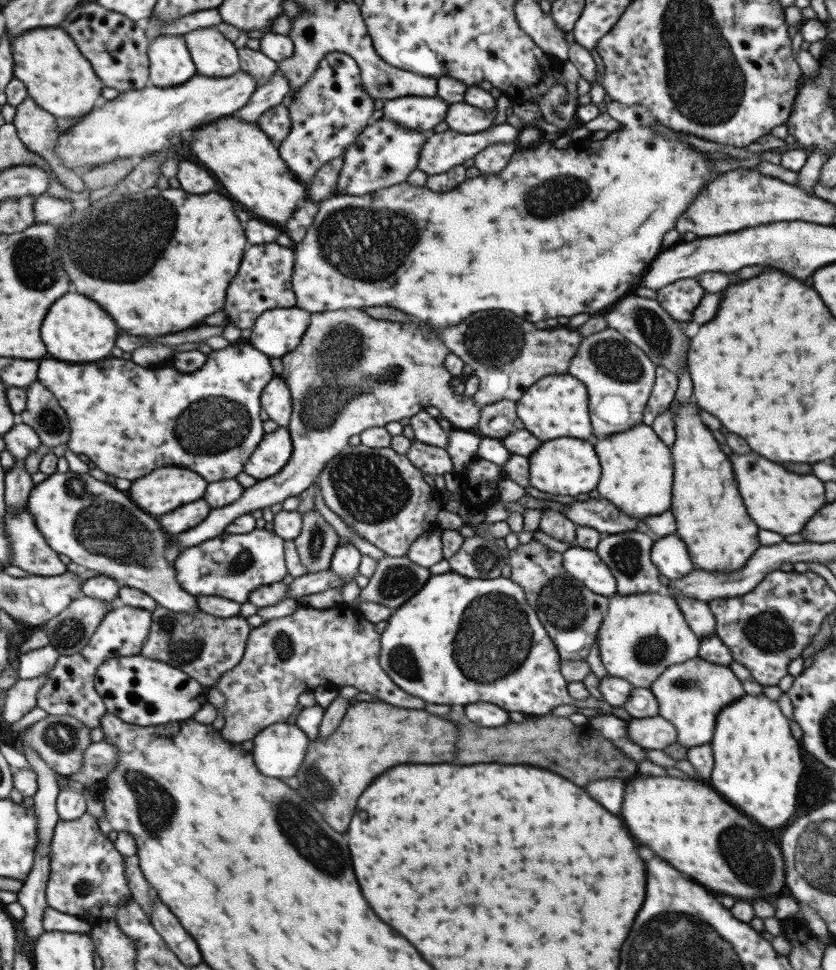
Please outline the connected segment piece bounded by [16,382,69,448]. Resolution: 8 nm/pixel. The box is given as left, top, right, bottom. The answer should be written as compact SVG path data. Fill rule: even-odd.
M33 382L25 388L25 396L26 405L17 421L33 428L40 442L49 448L65 444L69 436L68 420L53 394L39 382Z

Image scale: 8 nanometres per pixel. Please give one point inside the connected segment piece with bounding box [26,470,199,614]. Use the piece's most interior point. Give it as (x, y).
(68, 508)

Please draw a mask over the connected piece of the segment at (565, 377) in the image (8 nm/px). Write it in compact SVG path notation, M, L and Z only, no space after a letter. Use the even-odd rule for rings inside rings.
M570 374L542 376L523 392L515 404L516 417L523 423L523 429L528 430L540 442L559 439L559 436L581 440L591 436L585 386Z

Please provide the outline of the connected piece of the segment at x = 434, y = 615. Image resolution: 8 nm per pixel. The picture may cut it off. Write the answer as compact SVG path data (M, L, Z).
M451 570L446 573L430 575L423 587L409 598L403 605L393 610L387 619L385 629L380 633L379 666L387 676L397 684L403 692L417 696L429 704L471 704L471 702L491 702L503 710L509 712L523 712L523 714L547 715L560 704L578 704L574 698L569 696L566 686L567 681L560 673L560 658L556 652L553 641L548 637L543 625L524 598L523 590L514 580L504 577L491 577L490 579L470 579L460 574L453 573Z

